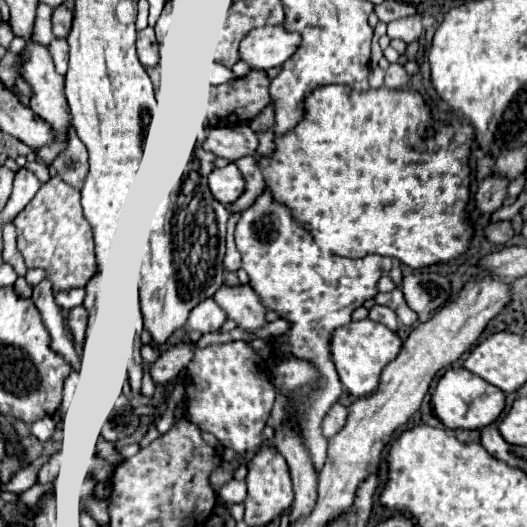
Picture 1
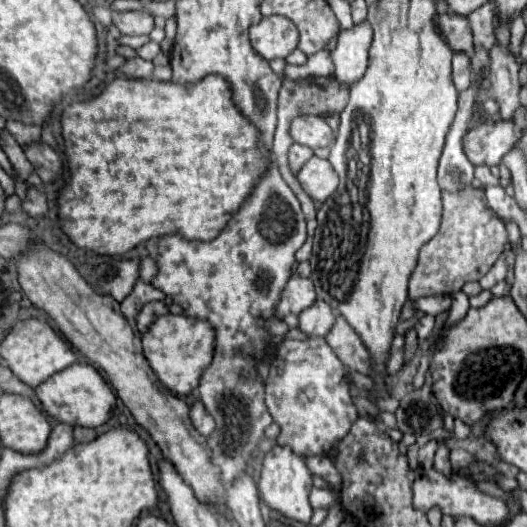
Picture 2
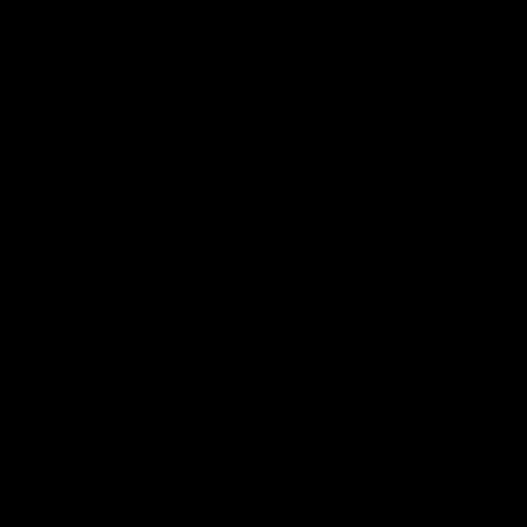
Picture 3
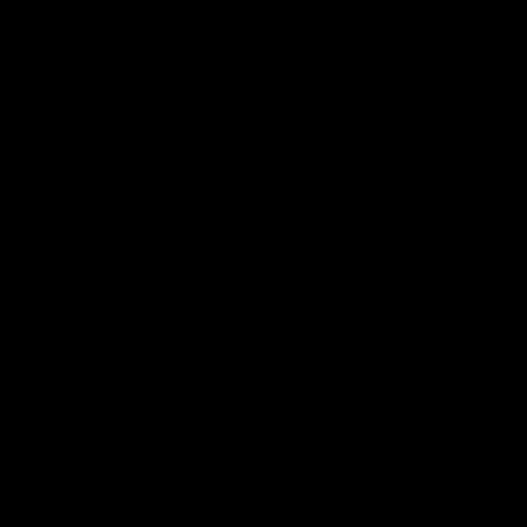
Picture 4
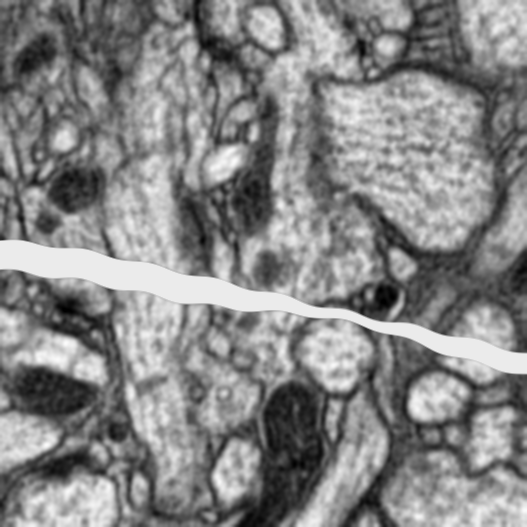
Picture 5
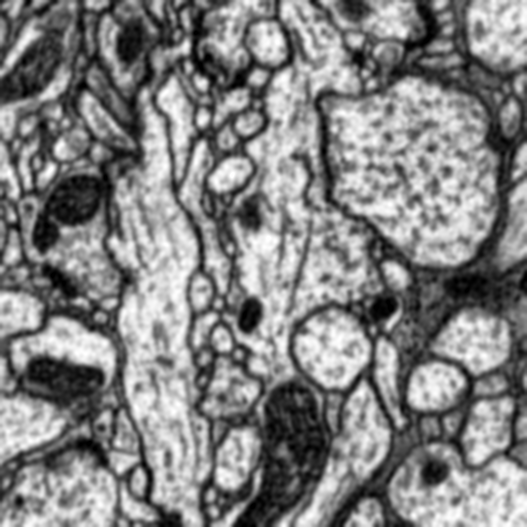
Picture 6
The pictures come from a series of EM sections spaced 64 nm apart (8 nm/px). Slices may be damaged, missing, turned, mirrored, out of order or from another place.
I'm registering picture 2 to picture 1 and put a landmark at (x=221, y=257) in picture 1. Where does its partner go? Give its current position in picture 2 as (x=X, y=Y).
(x=316, y=256)

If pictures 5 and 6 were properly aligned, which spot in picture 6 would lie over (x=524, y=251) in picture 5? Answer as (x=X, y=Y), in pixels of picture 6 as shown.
(x=521, y=266)

